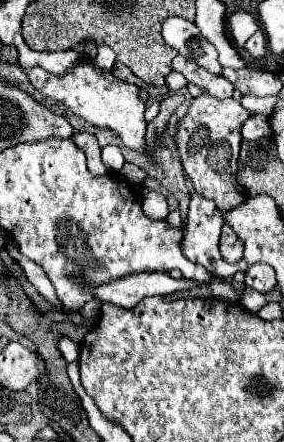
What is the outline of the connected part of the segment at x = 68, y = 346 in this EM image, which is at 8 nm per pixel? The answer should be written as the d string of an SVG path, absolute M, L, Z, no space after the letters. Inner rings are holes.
M60 340L58 350L62 352L62 356L66 356L68 360L76 360L78 358L78 344L74 340Z

